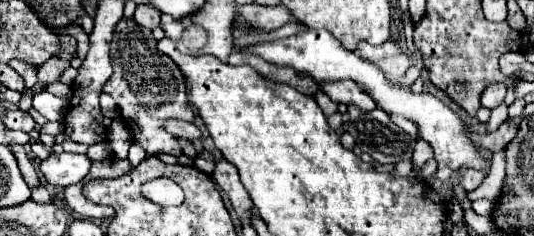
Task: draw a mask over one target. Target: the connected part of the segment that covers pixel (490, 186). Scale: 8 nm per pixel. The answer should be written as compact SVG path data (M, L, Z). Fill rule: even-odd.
M504 151L494 153L492 169L490 169L488 177L484 179L484 183L478 189L474 189L472 193L466 193L466 195L500 195L502 193L502 181L504 181L504 175L506 175L504 165L506 165Z

